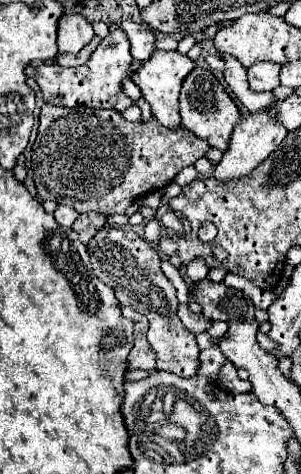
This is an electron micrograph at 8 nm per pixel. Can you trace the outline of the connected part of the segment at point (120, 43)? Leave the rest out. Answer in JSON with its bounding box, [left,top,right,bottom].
[35,23,135,111]

